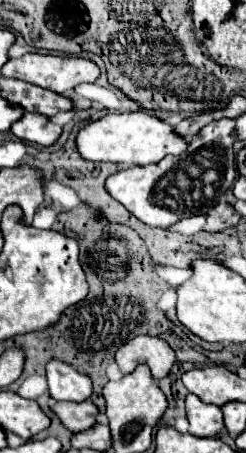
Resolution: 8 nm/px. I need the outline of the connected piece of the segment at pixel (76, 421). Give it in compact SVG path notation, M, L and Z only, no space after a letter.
M86 400L86 402L52 402L50 410L60 418L62 426L66 426L70 432L82 432L96 424L98 408Z

